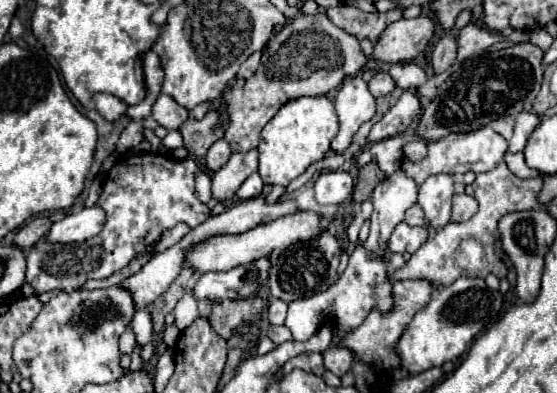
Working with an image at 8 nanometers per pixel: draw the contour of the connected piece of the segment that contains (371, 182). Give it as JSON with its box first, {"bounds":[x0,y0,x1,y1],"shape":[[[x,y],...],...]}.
{"bounds":[352,161,386,203],"shape":[[[370,161],[368,165],[360,167],[360,173],[358,173],[358,181],[356,181],[356,187],[354,187],[354,193],[352,193],[352,199],[356,203],[362,203],[366,199],[370,199],[374,187],[386,179],[386,173],[374,163]]]}

